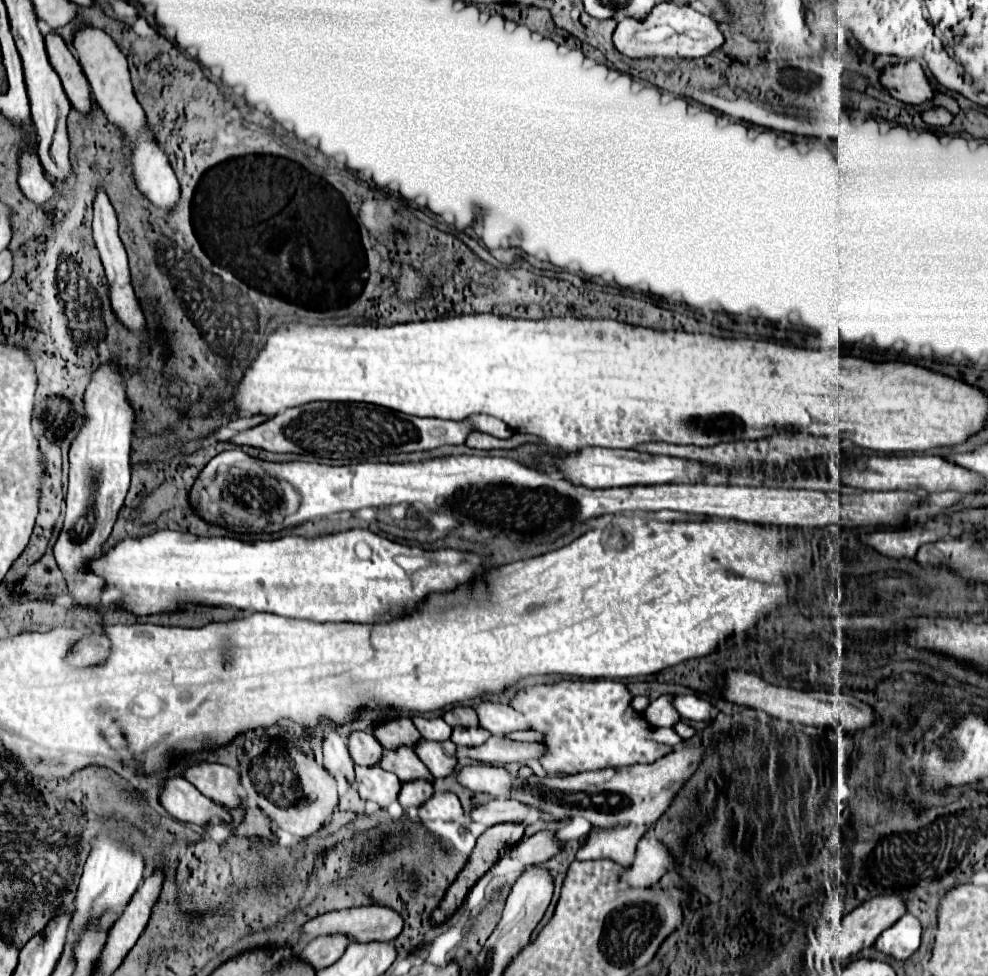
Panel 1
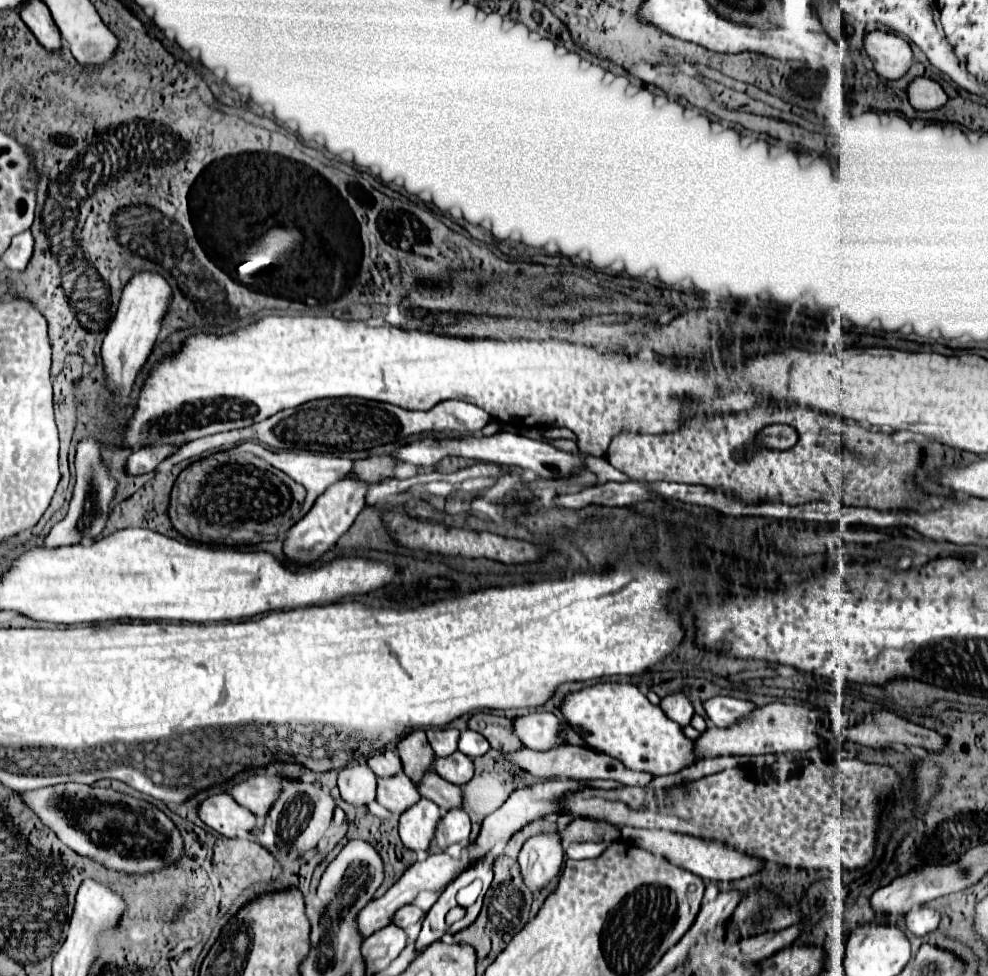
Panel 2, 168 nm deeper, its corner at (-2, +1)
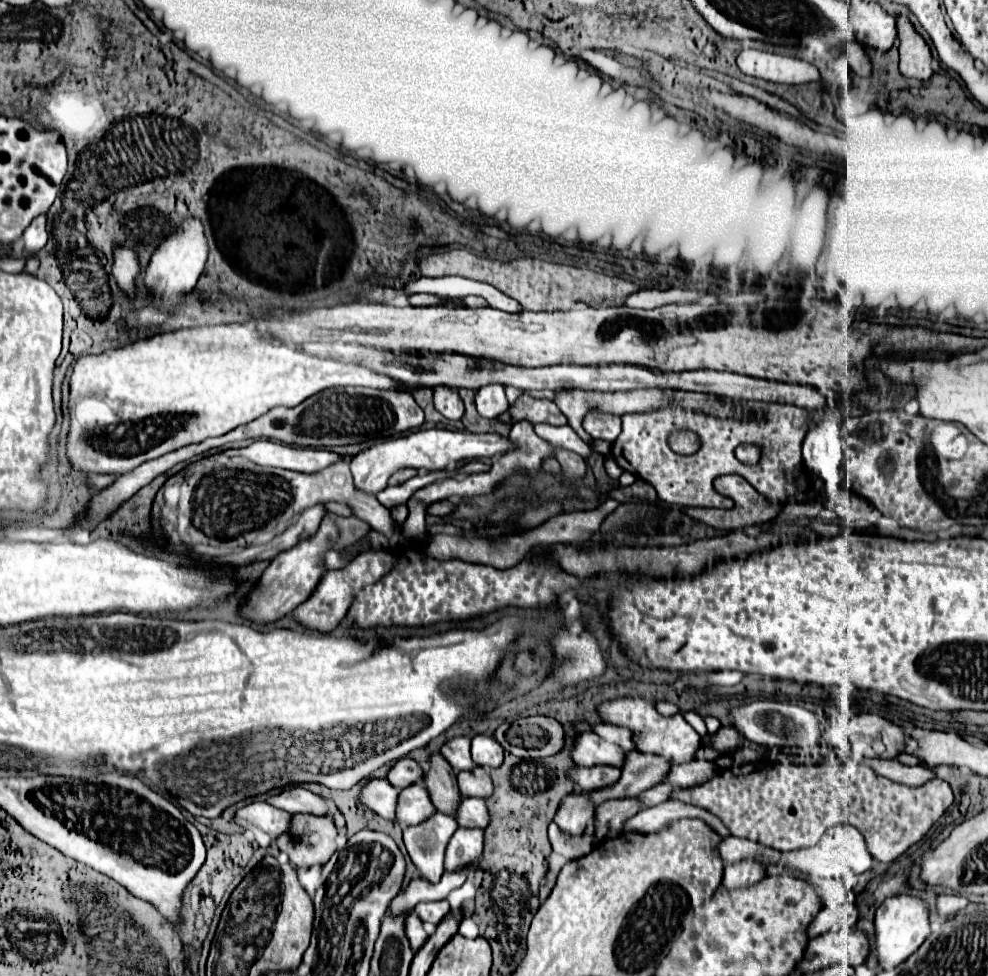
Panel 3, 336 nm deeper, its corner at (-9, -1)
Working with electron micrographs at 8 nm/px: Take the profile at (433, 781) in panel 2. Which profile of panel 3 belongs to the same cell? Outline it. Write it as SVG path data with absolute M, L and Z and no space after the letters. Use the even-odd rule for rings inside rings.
M462 799L456 811L456 821L460 827L486 829L486 825L490 823L490 815L488 815L484 799Z

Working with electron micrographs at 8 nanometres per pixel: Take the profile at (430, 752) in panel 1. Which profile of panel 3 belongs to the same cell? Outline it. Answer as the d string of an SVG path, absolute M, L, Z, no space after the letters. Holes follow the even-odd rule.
M474 767L472 771L462 771L458 773L458 787L462 797L490 797L490 793L494 791L492 787L492 779L486 773L484 767Z

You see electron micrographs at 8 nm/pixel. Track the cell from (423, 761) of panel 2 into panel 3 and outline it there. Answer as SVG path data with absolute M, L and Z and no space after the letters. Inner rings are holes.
M440 753L432 755L430 771L426 773L424 783L428 787L434 807L442 811L444 815L454 817L454 809L458 809L458 805L462 803L462 795L458 791L456 773L452 771L450 763L446 763Z

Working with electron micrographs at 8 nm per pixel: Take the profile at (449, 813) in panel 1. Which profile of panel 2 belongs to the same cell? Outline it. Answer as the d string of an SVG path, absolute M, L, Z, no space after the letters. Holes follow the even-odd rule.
M463 809L445 811L441 815L439 827L435 829L435 843L441 849L447 849L453 843L467 843L469 833L471 833L471 821Z

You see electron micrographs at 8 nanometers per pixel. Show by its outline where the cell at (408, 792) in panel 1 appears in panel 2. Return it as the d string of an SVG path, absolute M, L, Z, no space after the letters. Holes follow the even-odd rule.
M423 797L405 813L401 813L399 835L405 847L409 847L411 851L427 851L439 819L439 807Z

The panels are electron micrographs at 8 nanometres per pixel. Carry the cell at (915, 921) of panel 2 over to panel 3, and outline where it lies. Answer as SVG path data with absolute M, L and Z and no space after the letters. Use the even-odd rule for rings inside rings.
M940 895L938 897L938 913L940 915L952 915L968 905L968 899L962 895Z

